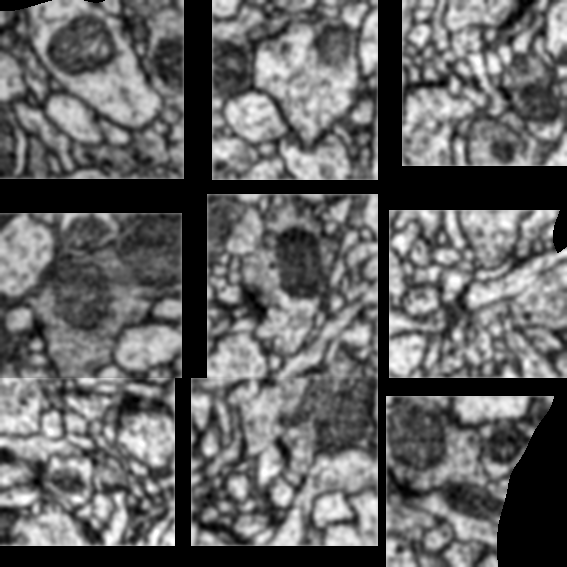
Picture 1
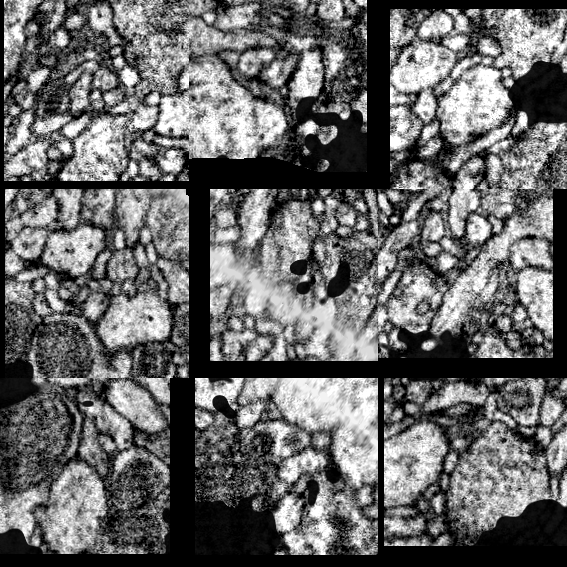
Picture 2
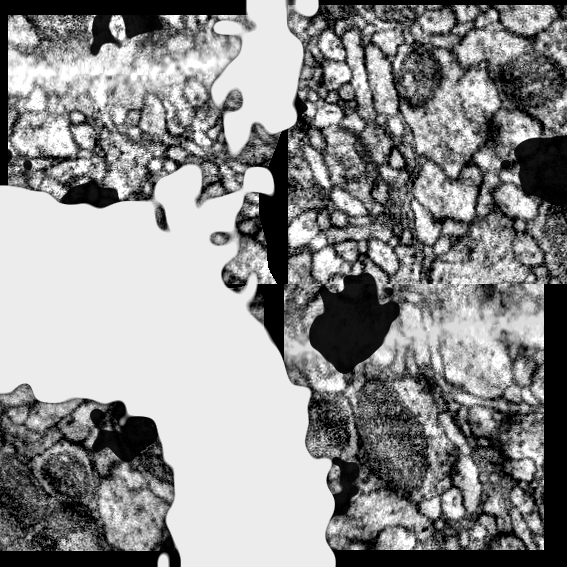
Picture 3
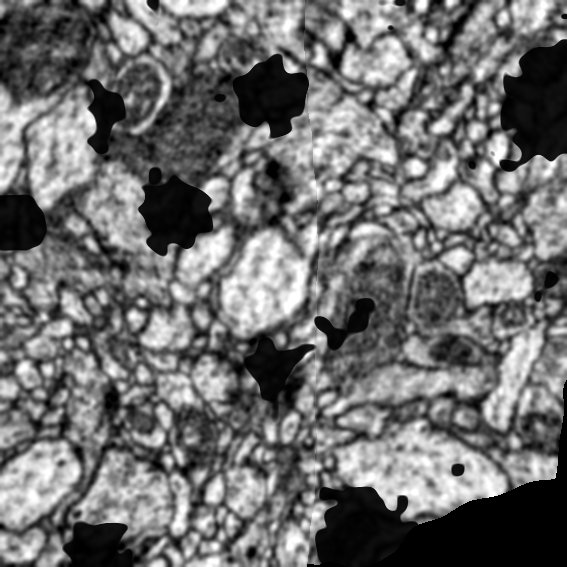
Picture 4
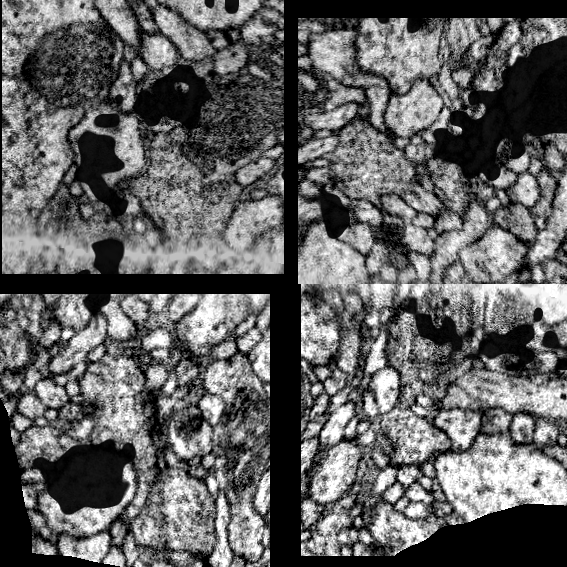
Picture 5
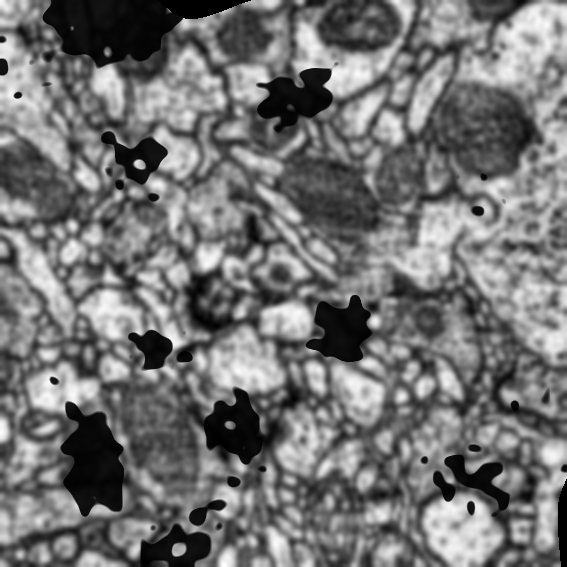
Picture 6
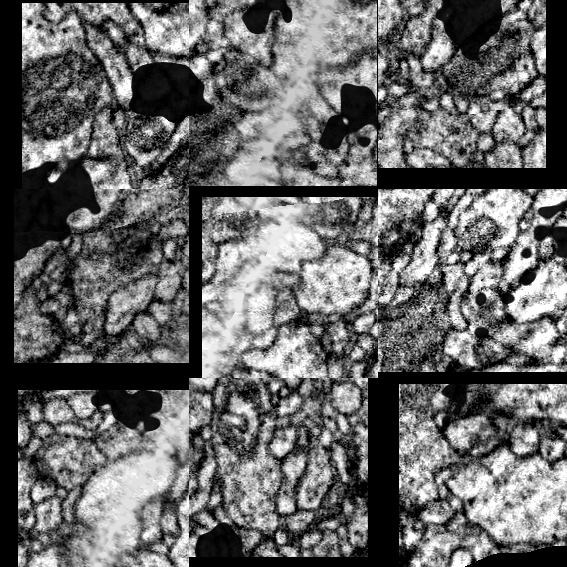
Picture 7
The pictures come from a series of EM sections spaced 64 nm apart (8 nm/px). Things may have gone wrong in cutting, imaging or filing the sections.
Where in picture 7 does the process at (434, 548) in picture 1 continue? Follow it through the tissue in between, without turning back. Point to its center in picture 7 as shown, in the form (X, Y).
(525, 438)

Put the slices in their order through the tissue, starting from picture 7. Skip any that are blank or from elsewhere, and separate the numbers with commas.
7, 6, 5, 4, 3, 2, 1

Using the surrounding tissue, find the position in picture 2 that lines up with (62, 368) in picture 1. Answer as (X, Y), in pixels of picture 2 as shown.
(139, 73)

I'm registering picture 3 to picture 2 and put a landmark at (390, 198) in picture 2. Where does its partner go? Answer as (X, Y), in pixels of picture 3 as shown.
(533, 468)

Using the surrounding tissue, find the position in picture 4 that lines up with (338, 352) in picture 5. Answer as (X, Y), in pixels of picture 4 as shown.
(237, 398)

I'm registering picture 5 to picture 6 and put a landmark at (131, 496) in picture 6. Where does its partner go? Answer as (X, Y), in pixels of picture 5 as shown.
(464, 387)

